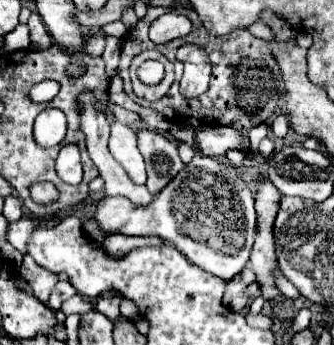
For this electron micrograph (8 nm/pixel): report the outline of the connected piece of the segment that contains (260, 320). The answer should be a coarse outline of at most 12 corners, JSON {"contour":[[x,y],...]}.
{"contour":[[247,313],[249,327],[271,329],[271,319],[265,315]]}

